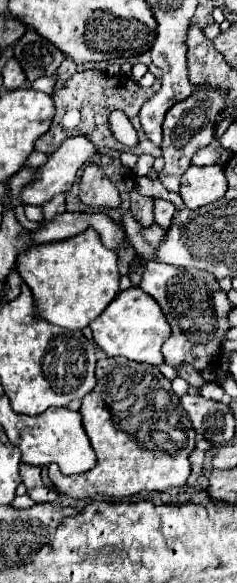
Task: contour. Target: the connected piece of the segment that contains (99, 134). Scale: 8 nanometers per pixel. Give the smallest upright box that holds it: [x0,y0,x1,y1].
[36,68,162,158]

